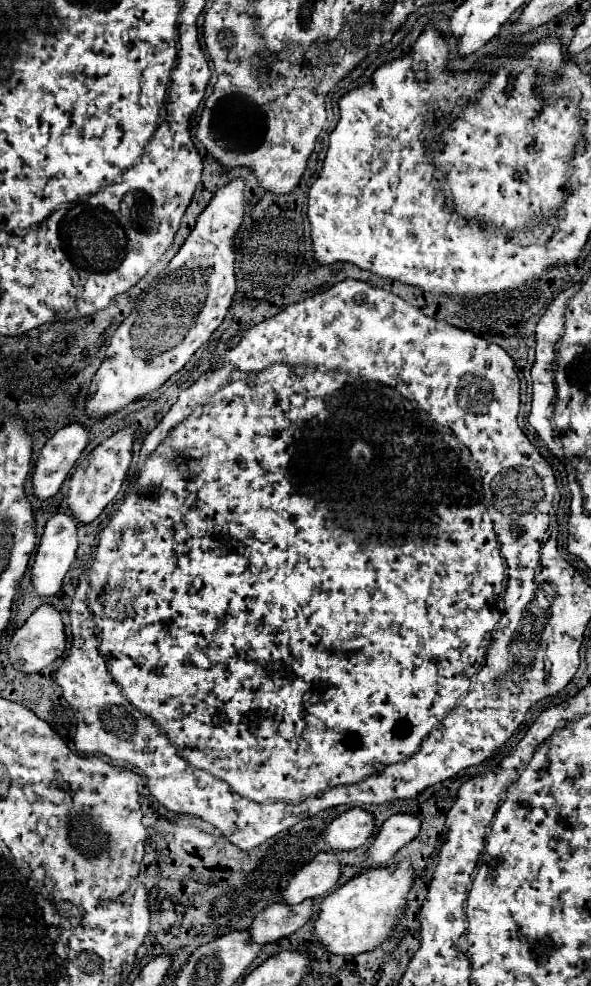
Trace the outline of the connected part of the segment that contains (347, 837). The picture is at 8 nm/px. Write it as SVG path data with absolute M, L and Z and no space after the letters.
M353 807L335 817L325 829L325 841L331 849L357 849L369 841L375 829L373 813Z

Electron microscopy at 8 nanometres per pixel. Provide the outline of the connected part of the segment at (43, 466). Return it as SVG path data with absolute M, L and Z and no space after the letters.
M81 423L65 425L45 443L33 473L33 491L39 499L49 499L61 489L87 443L89 429Z

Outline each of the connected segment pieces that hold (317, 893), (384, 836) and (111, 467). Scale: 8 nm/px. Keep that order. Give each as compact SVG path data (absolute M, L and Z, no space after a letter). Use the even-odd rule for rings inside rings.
M321 851L289 881L289 887L283 893L283 901L289 905L297 905L311 897L313 899L323 897L335 889L339 877L341 877L339 857L333 851Z
M393 815L389 817L383 827L379 829L373 845L369 847L367 855L371 861L367 861L369 867L383 867L387 861L411 839L415 839L421 831L421 817L417 815Z
M135 423L119 429L111 437L107 437L101 445L97 445L75 469L71 477L71 487L67 493L67 503L73 515L81 523L91 523L99 517L99 513L105 509L105 505L117 495L117 491L123 485L123 479L127 475L129 463L131 463L131 449L135 443Z

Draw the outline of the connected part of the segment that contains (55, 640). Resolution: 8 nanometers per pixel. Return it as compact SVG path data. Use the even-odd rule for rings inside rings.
M45 603L33 611L33 615L13 633L13 639L9 643L9 661L15 669L23 673L37 673L51 665L55 659L59 659L65 653L67 637L65 637L65 627L61 621L61 613L57 611L55 605Z

